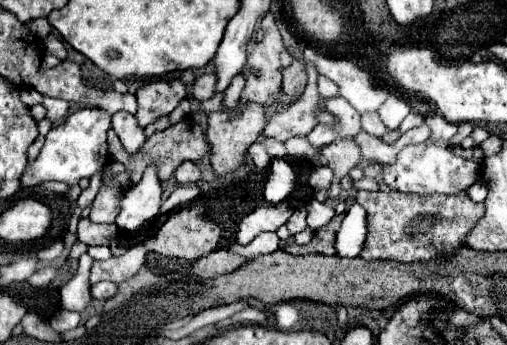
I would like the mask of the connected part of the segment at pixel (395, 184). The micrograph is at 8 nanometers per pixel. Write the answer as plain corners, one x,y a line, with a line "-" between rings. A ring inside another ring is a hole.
427,140
423,144
411,144
397,156
395,162
381,164
381,170
383,182
391,190
407,194
457,194
479,180
479,164
453,154
449,140

